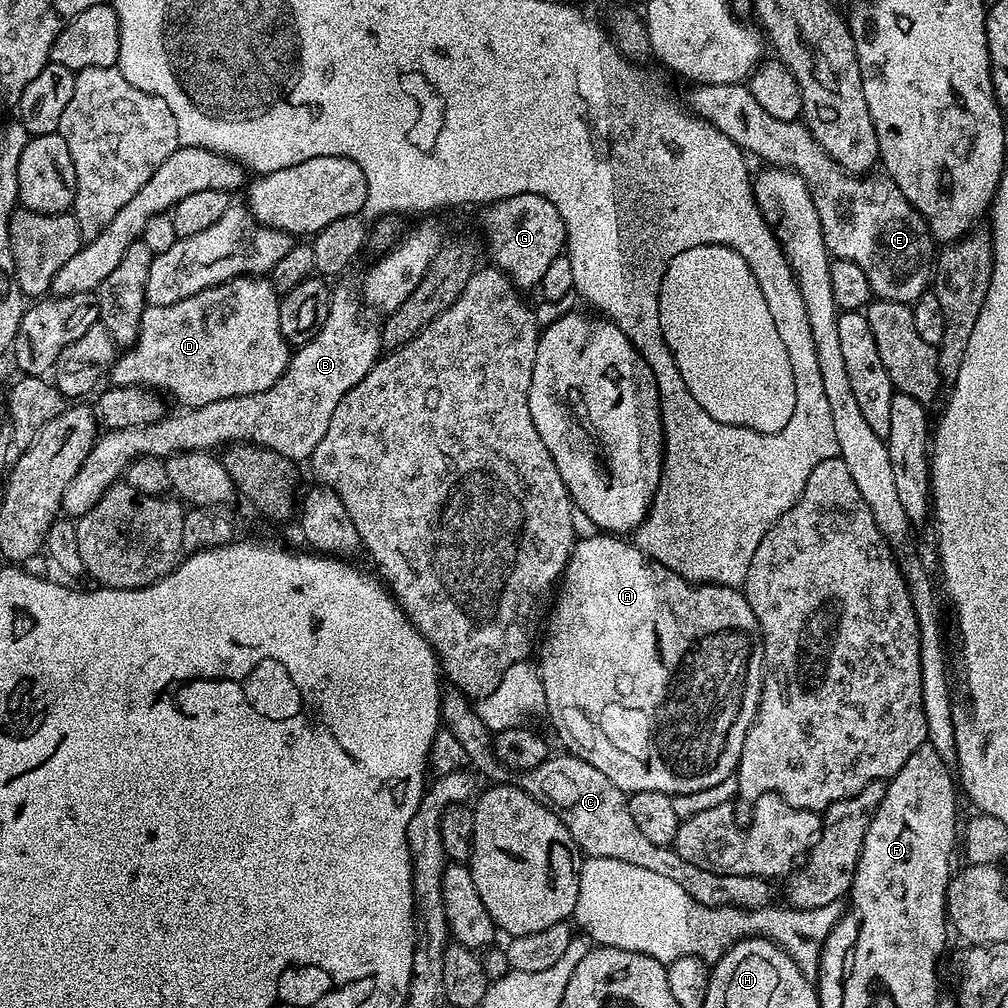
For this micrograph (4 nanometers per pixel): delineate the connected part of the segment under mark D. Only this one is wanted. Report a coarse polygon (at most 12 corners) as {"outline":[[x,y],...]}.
{"outline":[[271,279],[145,307],[110,380],[187,410],[270,390]]}

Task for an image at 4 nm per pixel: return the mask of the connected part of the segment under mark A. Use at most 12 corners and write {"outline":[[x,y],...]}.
{"outline":[[577,539],[539,641],[567,751],[725,783],[764,689],[739,587]]}

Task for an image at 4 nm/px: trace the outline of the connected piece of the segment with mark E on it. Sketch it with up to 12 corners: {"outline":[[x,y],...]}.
{"outline":[[747,83],[686,104],[765,165],[804,179],[829,255],[877,299],[927,291],[932,232],[895,182],[849,174],[807,124]]}

